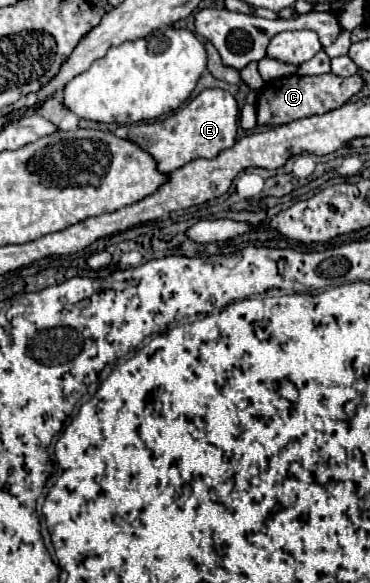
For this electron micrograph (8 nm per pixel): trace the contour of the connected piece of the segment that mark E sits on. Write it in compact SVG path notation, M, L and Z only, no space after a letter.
M204 89L198 97L188 101L174 115L154 123L120 125L114 129L114 135L138 143L144 151L154 155L154 159L158 161L158 169L168 173L190 163L192 159L200 159L200 157L214 159L220 151L232 147L236 143L238 117L240 117L238 103L228 91Z

